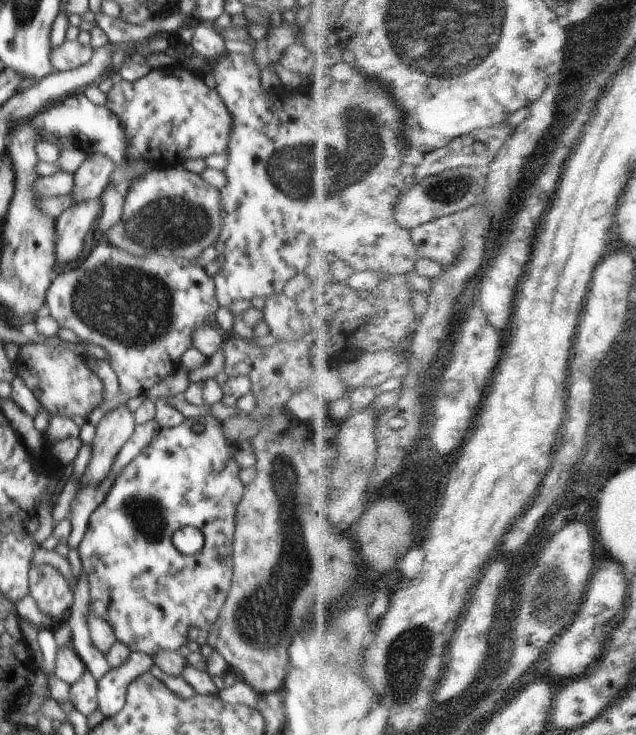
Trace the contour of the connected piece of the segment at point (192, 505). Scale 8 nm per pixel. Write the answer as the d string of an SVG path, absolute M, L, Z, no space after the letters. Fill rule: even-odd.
M212 414L202 416L200 418L184 419L182 424L173 427L160 427L156 436L152 438L150 444L146 444L142 448L142 452L132 459L130 464L126 464L122 468L122 472L116 476L114 484L112 484L104 502L96 507L96 510L90 514L88 528L86 534L78 546L78 552L86 576L88 577L90 587L90 598L88 599L88 608L92 612L96 612L96 596L98 596L98 618L106 620L112 627L116 640L128 646L131 652L141 652L149 657L156 656L164 651L178 651L184 644L188 642L188 630L190 627L209 630L211 626L218 620L221 608L226 602L231 584L233 582L233 542L237 521L238 502L242 500L245 485L239 478L240 465L234 458L236 446L232 442L228 442L224 435L224 427L222 421L218 420ZM194 426L202 426L200 432L194 432ZM191 526L198 528L204 535L204 544L202 550L194 556L182 556L180 552L176 552L176 548L172 546L170 538L178 528Z

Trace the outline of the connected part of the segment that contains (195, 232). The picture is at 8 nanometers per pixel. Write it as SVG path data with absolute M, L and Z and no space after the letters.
M183 166L159 167L150 169L149 171L147 170L144 176L139 176L134 182L132 182L132 184L130 184L130 188L128 188L128 192L126 192L126 210L122 210L122 218L120 218L118 226L124 228L128 240L134 240L134 242L138 242L138 244L142 244L142 246L146 246L146 248L150 246L150 252L156 251L159 255L173 255L174 257L180 257L186 260L196 259L206 248L214 246L216 241L220 240L220 230L222 230L220 190L214 188L214 186L210 186L210 184L206 184L206 182L200 178L199 174L193 173Z

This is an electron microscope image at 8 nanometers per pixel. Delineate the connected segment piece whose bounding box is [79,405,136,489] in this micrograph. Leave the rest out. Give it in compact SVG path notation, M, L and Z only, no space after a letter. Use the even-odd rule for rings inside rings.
M118 406L116 410L106 413L98 422L95 436L90 448L92 448L92 458L88 462L88 468L84 476L80 478L79 484L92 484L94 488L102 484L102 480L110 474L110 468L134 432L135 418L128 406Z

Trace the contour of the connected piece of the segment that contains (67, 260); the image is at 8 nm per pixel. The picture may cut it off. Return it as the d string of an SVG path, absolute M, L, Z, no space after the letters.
M101 201L73 204L55 219L54 256L60 271L82 255L84 238L102 209Z

